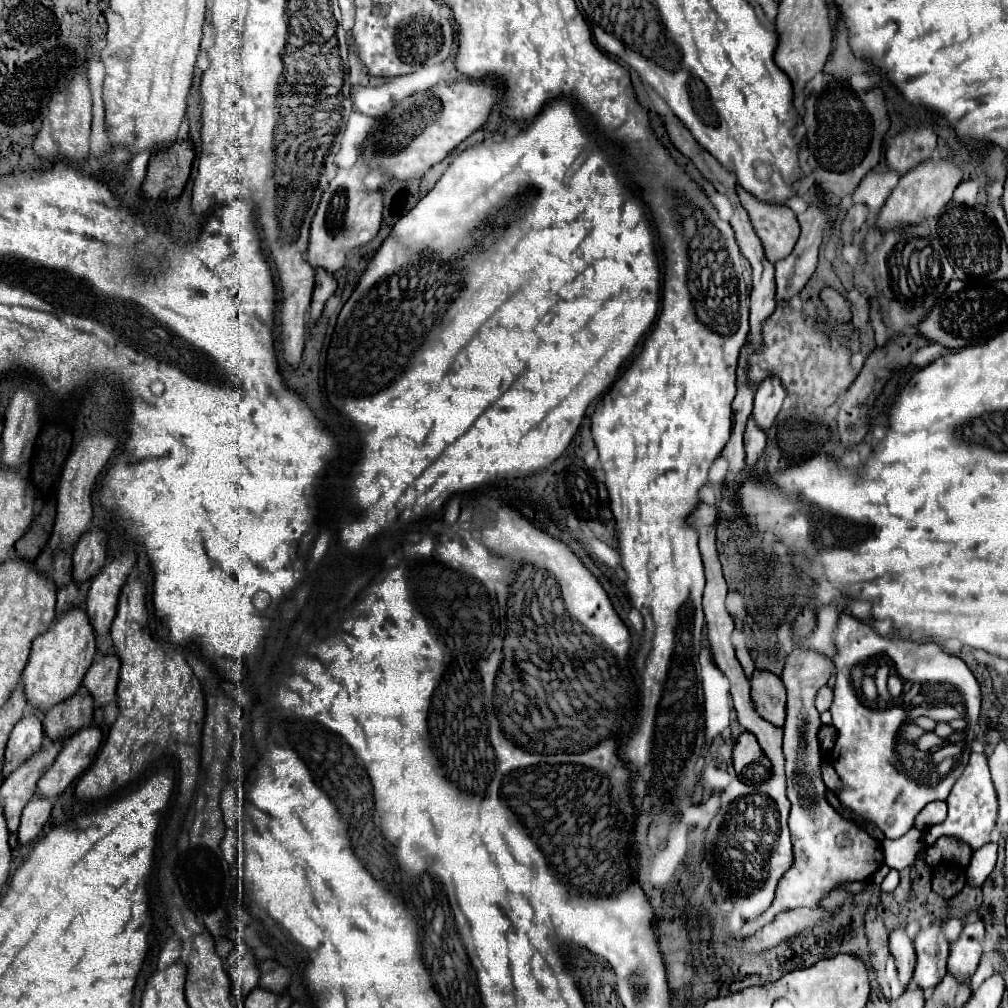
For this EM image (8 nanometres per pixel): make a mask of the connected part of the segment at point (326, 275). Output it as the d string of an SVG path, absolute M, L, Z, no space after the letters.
M317 268L315 276L315 292L313 292L313 302L311 302L311 320L317 320L323 312L323 304L327 298L337 290L337 280L331 272Z

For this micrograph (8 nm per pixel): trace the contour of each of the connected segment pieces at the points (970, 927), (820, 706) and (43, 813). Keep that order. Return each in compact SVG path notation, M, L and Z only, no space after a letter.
M967 922L959 940L951 946L951 954L947 960L947 972L955 976L959 982L971 980L975 974L981 954L983 954L983 922Z
M823 686L823 688L819 690L819 694L817 694L817 710L819 710L819 712L829 710L831 702L833 702L833 690L831 690L829 686Z
M33 798L25 806L23 816L21 816L21 824L17 830L21 844L29 844L31 840L35 840L41 834L43 824L49 818L49 812L51 812L51 800L47 800L47 798Z

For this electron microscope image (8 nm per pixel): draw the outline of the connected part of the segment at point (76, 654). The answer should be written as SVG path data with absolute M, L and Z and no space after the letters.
M73 608L67 614L59 616L45 634L35 638L31 646L29 662L25 664L21 674L21 686L27 702L37 712L47 712L59 702L71 698L81 688L83 676L93 664L95 654L97 654L97 644L85 610Z

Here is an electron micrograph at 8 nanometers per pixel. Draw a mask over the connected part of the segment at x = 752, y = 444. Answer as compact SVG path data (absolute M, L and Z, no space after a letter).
M751 416L747 422L747 430L745 430L745 452L747 452L749 466L755 466L763 448L765 448L765 432L755 424L755 420Z

